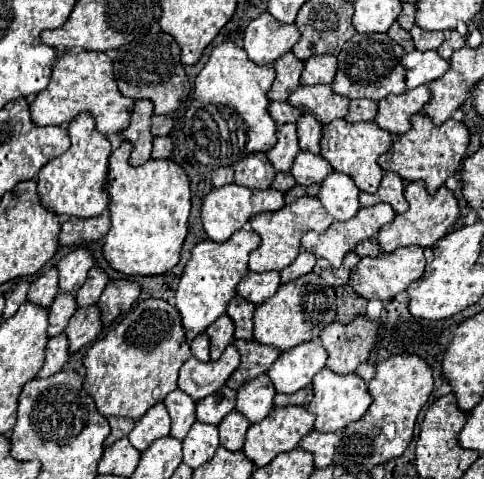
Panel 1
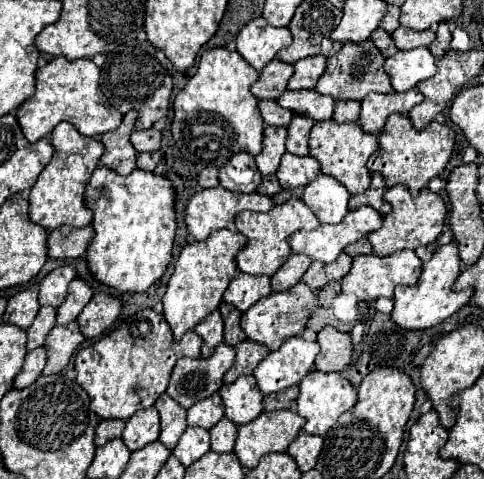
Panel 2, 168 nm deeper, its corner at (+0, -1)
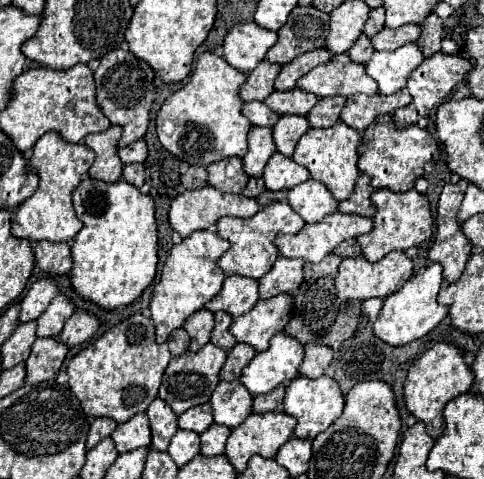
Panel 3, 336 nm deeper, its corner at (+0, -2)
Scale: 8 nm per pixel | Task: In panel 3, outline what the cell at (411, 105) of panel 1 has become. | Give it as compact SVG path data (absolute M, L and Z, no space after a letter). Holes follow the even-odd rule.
M400 90L390 96L382 94L352 94L346 98L346 104L340 112L340 120L352 126L358 132L364 132L372 120L380 114L392 114L398 108L404 108L412 102L412 96L406 90Z

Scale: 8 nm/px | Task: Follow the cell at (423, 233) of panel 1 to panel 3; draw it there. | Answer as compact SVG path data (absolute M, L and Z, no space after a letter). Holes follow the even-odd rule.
M382 188L382 190L376 190L370 200L376 206L376 214L372 218L374 228L372 232L356 238L364 258L368 258L370 262L378 262L392 250L408 250L410 246L420 246L424 240L430 240L432 212L424 194L416 190L408 190L402 194L402 192L392 192L388 188Z

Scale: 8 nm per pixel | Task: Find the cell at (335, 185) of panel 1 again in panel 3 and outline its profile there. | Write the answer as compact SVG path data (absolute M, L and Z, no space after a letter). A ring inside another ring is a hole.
M308 178L300 186L290 188L288 192L288 204L296 208L296 212L306 220L306 222L318 222L326 214L334 212L338 208L338 202L334 196L324 188L324 184Z

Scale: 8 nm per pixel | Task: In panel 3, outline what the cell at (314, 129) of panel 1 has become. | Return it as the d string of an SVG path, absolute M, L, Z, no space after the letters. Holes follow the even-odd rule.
M280 116L280 120L272 126L272 138L276 150L284 156L292 156L300 136L308 130L308 120L304 116Z

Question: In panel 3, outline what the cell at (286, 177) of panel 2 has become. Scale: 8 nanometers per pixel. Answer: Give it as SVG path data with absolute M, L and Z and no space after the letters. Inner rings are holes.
M274 152L264 168L264 186L266 190L290 190L296 184L302 184L308 180L310 174L304 166L296 164L292 158L282 156L280 152Z

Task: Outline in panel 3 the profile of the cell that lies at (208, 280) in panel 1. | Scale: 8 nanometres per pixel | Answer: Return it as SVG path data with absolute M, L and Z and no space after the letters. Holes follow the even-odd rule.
M198 230L170 248L160 282L154 286L150 300L150 318L156 328L156 342L164 342L172 330L182 328L184 320L190 314L204 308L204 304L222 290L224 272L216 262L228 250L228 246L230 244L222 240L216 232Z

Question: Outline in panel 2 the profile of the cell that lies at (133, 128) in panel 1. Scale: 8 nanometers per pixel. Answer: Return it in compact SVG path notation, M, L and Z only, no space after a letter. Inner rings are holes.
M128 111L118 129L108 131L100 137L100 141L104 143L104 155L100 163L114 169L120 175L130 175L136 169L138 151L130 145L134 125L136 125L136 111Z

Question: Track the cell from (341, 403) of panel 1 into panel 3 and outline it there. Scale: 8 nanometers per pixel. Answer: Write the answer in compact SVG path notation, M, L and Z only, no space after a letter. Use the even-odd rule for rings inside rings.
M296 376L286 388L284 412L298 420L298 424L294 428L296 438L314 440L320 432L324 432L342 414L342 410L344 410L344 396L342 396L338 384L330 376L320 376L316 380L310 380L306 376Z

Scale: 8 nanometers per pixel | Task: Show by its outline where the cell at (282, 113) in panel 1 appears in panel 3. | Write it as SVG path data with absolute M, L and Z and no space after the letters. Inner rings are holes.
M244 102L242 114L250 120L252 126L274 126L280 114L272 112L264 102Z

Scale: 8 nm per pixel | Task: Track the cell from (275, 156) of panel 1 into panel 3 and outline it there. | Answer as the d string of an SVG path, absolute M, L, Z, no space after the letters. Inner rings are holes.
M252 128L248 132L248 152L242 158L244 172L248 176L260 178L264 172L264 166L268 162L268 156L276 152L274 140L272 140L272 130L270 128Z

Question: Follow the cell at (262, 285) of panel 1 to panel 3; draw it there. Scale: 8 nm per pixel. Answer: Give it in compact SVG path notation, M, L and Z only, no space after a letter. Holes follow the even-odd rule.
M228 274L224 278L222 290L204 308L208 308L210 312L224 310L236 318L248 312L256 302L258 302L258 280Z

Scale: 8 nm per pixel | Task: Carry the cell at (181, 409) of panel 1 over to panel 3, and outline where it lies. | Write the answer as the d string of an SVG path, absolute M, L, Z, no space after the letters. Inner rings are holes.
M156 398L148 410L146 410L148 418L150 418L150 430L152 430L152 448L156 450L166 450L170 444L170 438L176 434L178 430L178 422L176 422L176 414L172 412L172 408L168 408L168 404L164 404L164 400Z

